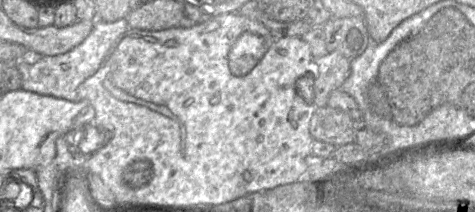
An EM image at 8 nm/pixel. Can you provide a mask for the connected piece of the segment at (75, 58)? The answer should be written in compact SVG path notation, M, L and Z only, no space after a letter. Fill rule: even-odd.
M125 18L115 22L105 22L96 19L89 36L72 50L60 55L30 57L18 61L16 67L22 77L21 89L68 101L79 100L77 95L79 85L98 71L113 43L128 28Z

